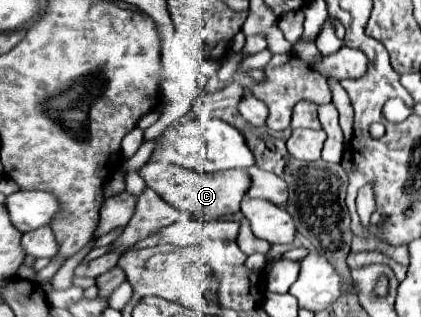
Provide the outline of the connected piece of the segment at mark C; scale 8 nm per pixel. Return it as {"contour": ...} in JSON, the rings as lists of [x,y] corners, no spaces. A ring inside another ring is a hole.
{"contour":[[[147,162],[139,170],[141,176],[145,178],[145,184],[153,188],[167,204],[175,206],[177,210],[191,212],[195,218],[201,218],[201,220],[215,220],[221,216],[237,214],[241,200],[247,198],[247,192],[251,188],[251,176],[247,170],[199,174],[195,170],[155,170],[155,168],[175,168],[175,164]]]}

